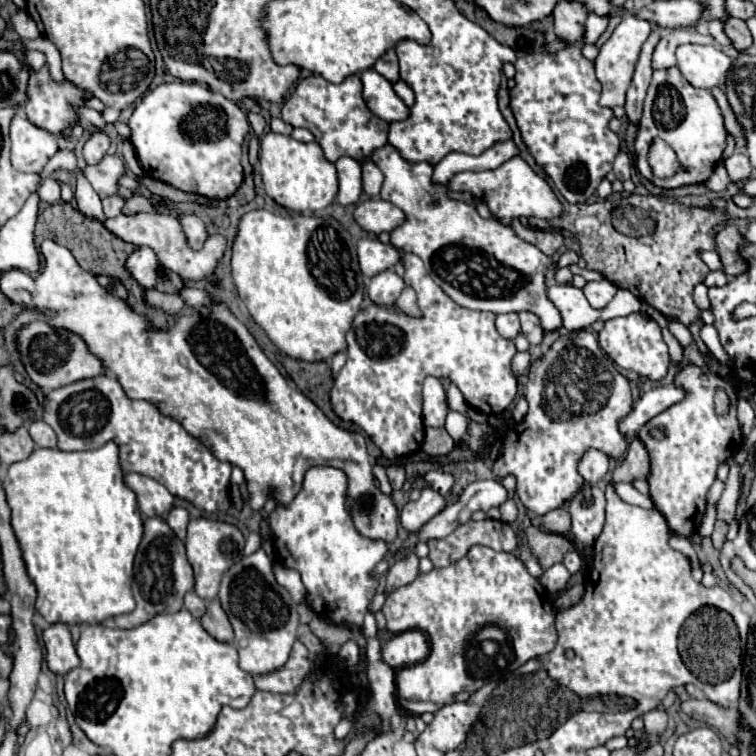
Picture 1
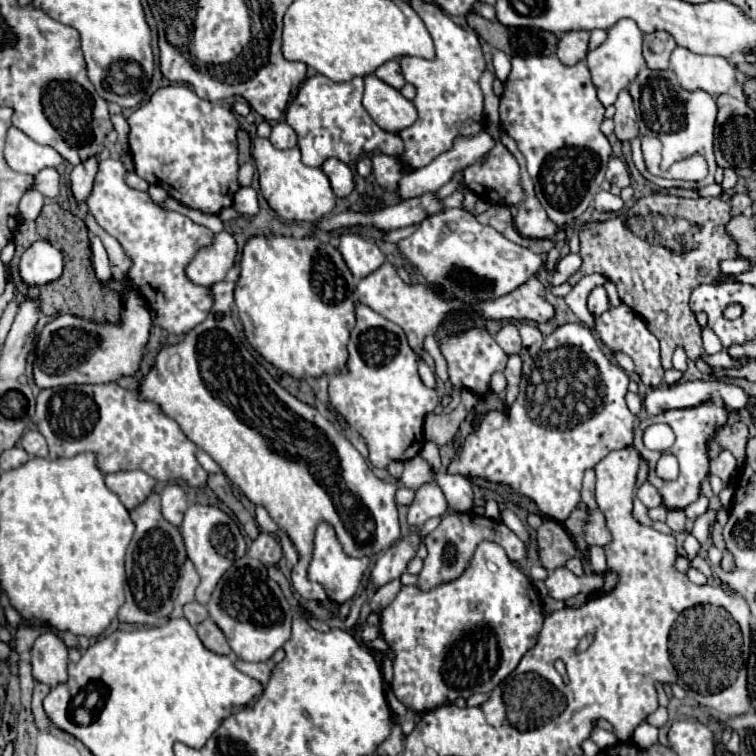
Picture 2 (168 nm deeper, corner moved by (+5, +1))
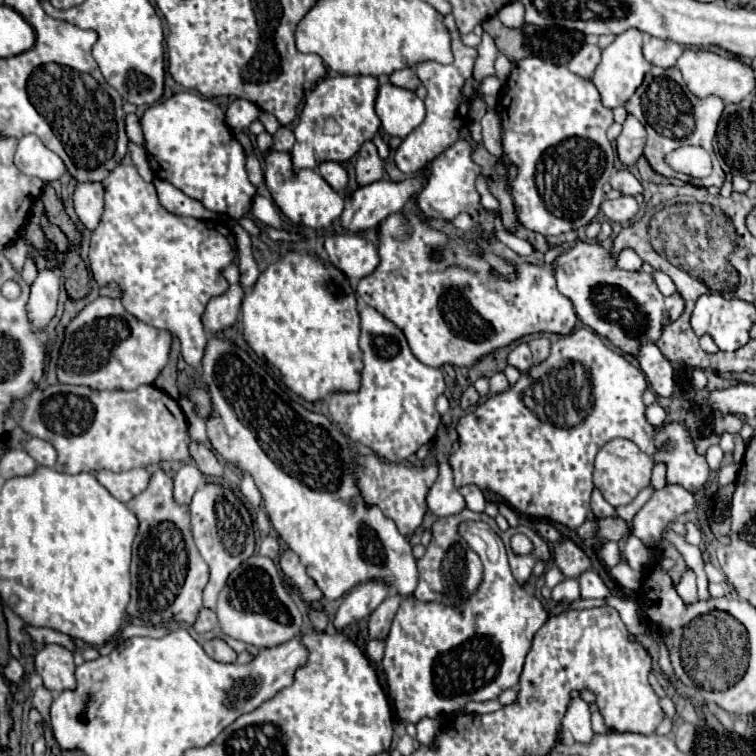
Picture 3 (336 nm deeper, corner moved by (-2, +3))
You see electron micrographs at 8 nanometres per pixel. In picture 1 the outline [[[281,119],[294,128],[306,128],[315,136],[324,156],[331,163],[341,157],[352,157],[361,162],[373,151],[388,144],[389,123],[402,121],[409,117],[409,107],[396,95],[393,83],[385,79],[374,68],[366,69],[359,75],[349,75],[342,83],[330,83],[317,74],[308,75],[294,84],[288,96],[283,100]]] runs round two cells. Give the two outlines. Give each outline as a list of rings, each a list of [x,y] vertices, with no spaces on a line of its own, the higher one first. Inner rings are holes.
[[[374,68],[359,73],[362,81],[362,95],[366,106],[376,117],[392,123],[409,117],[409,107],[396,95],[393,83],[385,79]]]
[[[317,74],[308,75],[294,84],[283,100],[281,119],[294,128],[306,128],[315,136],[324,156],[331,163],[341,157],[361,162],[373,151],[388,144],[389,123],[376,117],[366,106],[359,75],[349,75],[342,83],[330,83]]]

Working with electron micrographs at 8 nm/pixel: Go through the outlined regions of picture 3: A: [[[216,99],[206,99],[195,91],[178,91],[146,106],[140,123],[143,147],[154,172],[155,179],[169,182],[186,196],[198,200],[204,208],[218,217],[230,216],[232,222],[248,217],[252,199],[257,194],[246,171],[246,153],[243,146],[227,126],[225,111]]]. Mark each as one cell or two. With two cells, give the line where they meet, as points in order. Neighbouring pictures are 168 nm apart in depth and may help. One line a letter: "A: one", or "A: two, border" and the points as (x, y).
A: one

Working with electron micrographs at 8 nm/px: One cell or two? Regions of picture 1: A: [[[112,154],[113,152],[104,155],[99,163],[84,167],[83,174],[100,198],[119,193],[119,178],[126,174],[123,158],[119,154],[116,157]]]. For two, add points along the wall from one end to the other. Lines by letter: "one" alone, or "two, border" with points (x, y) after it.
A: one

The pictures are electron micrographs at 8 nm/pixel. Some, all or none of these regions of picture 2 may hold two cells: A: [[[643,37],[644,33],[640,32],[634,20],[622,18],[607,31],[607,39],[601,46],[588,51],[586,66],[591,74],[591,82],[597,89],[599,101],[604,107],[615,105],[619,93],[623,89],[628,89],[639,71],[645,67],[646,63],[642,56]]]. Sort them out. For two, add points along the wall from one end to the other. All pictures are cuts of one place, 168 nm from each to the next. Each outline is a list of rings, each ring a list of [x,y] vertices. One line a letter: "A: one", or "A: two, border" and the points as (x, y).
A: one

